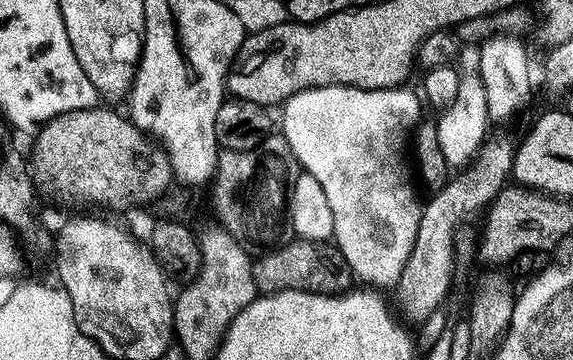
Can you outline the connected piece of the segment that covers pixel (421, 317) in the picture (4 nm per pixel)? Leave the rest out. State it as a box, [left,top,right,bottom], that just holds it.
[394,136,517,324]

